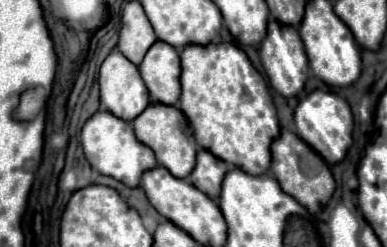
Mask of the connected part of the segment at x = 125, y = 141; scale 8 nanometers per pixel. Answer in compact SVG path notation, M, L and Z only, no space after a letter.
M96 111L82 127L80 133L82 149L88 159L88 163L102 175L110 175L118 181L122 181L128 187L136 187L140 183L140 177L146 169L156 167L154 151L146 145L142 145L132 129L132 123L122 121L120 117L114 117L110 111Z

